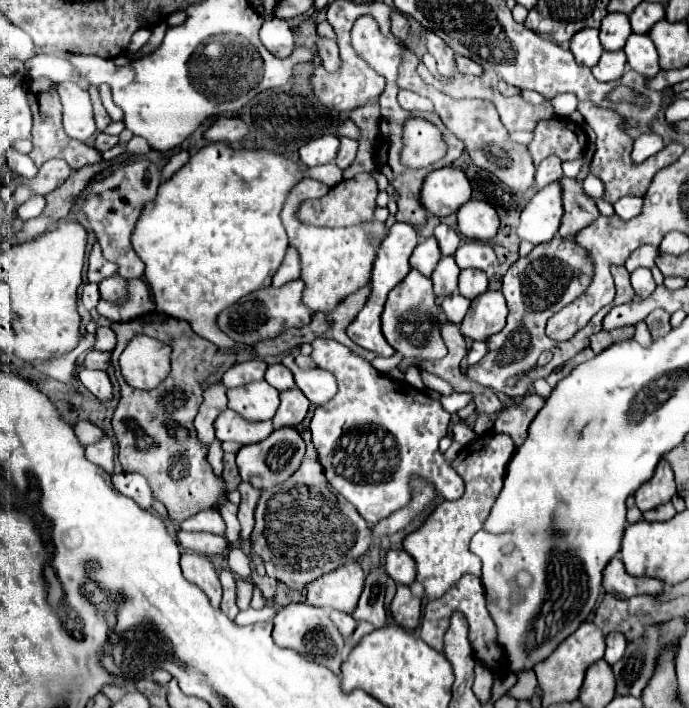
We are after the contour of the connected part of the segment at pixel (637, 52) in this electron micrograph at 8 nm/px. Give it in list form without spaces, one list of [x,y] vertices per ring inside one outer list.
[[[632,33],[626,41],[624,53],[628,57],[628,65],[638,71],[640,75],[654,77],[660,71],[656,47],[648,35],[636,35]]]

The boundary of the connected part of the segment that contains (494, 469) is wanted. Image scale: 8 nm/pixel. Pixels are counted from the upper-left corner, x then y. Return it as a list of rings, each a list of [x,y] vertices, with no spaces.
[[[488,431],[462,447],[458,457],[452,461],[452,467],[466,483],[464,495],[458,501],[442,501],[424,525],[404,539],[404,551],[416,561],[416,581],[424,585],[428,599],[440,599],[452,587],[452,583],[466,573],[480,575],[480,559],[470,553],[468,543],[490,515],[490,509],[502,489],[506,467],[514,455],[514,449],[516,445],[512,439],[508,439],[508,435],[494,431]]]

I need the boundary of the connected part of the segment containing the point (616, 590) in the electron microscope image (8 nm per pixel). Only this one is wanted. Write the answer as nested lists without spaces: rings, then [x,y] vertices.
[[[614,557],[606,569],[604,569],[604,581],[602,581],[606,593],[612,593],[614,597],[628,599],[634,595],[658,595],[664,589],[664,583],[660,579],[648,579],[648,589],[646,589],[646,577],[632,577],[626,573],[624,563]]]

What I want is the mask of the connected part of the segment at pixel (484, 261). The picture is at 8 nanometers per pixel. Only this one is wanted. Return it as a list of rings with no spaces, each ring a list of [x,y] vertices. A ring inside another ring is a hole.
[[[464,241],[458,251],[454,253],[454,259],[460,269],[488,269],[496,261],[496,253],[490,243],[486,241]]]

